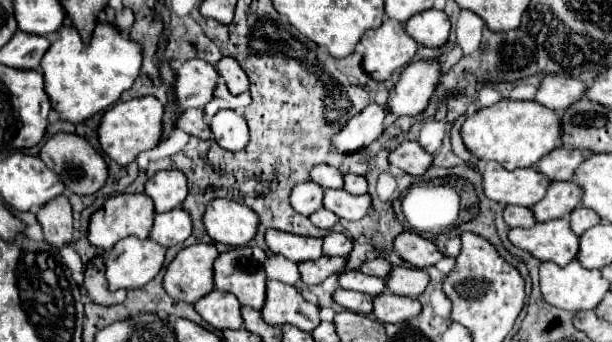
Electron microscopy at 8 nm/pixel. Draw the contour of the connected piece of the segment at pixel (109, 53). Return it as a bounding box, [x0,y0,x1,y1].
[41,22,143,122]

